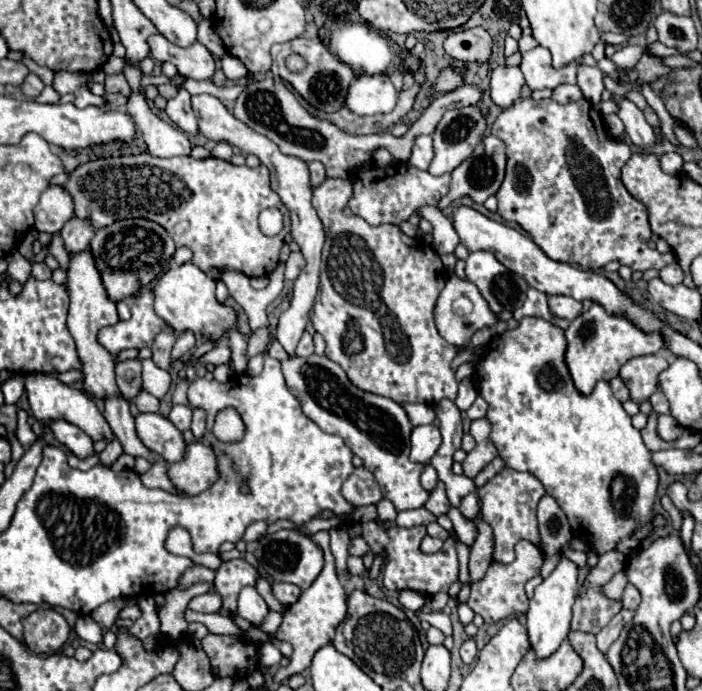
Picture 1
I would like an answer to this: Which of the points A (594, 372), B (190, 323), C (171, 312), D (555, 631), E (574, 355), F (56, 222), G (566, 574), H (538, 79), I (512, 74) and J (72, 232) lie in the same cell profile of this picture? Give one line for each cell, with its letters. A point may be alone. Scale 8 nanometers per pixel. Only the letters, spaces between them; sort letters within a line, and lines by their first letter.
A E
B C
D G
F
H
I
J

